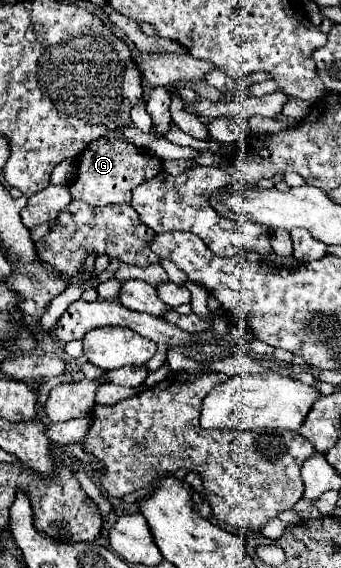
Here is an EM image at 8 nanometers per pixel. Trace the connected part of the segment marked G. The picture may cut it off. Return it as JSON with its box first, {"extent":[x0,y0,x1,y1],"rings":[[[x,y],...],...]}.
{"extent":[69,121,163,207],"rings":[[[127,121],[121,129],[115,129],[111,135],[91,141],[81,151],[81,155],[77,157],[77,165],[79,165],[77,179],[69,187],[73,199],[85,201],[97,207],[113,205],[113,203],[131,203],[133,189],[141,185],[141,181],[149,181],[163,171],[163,159],[159,159],[155,153],[149,153],[121,137],[125,127],[133,127],[133,121]]]}

